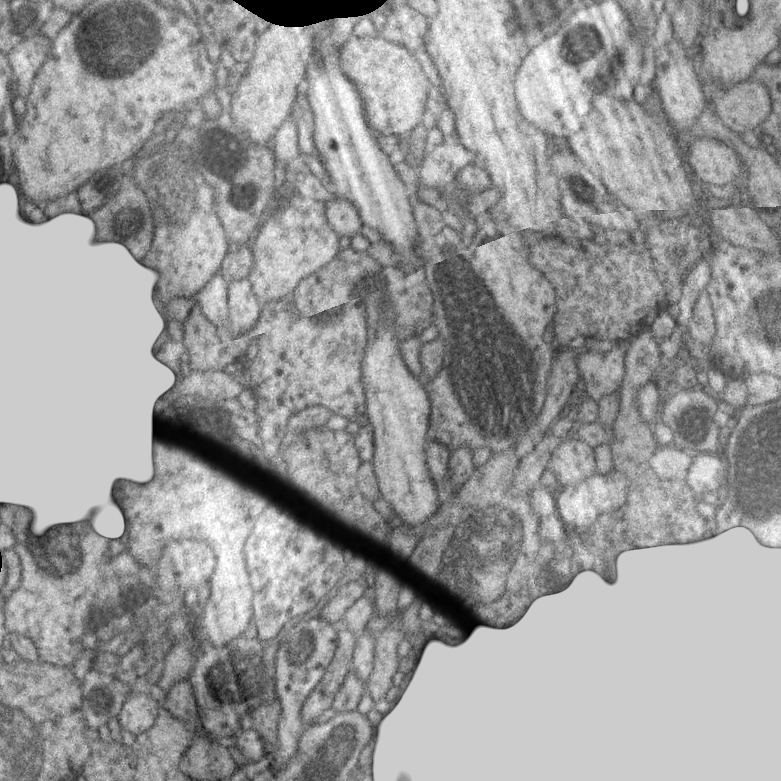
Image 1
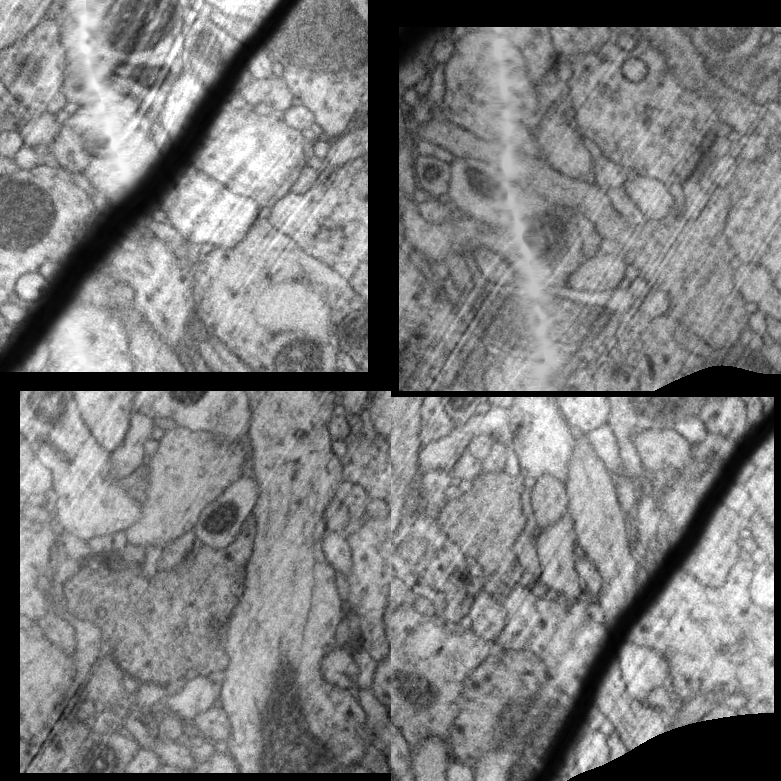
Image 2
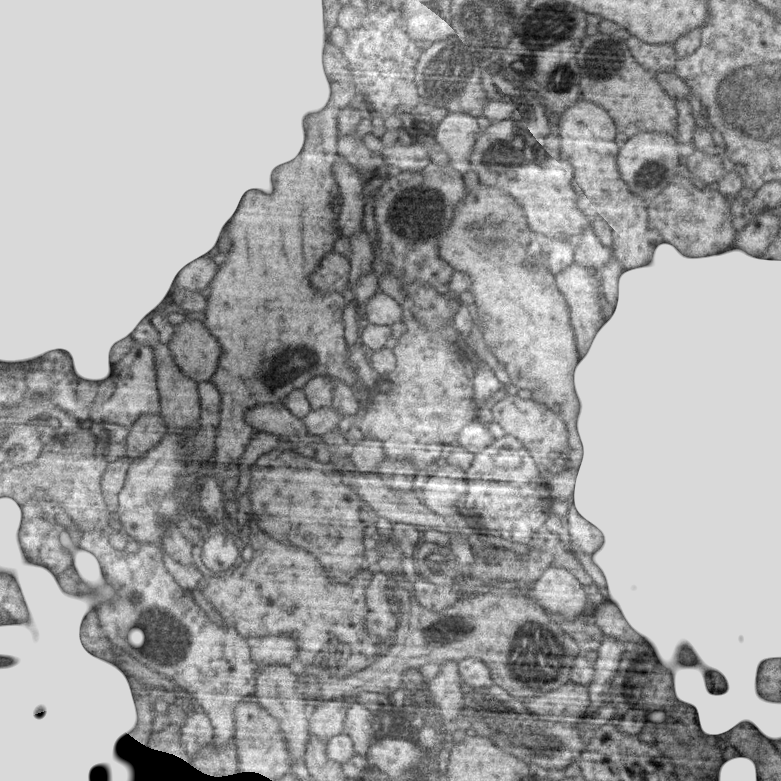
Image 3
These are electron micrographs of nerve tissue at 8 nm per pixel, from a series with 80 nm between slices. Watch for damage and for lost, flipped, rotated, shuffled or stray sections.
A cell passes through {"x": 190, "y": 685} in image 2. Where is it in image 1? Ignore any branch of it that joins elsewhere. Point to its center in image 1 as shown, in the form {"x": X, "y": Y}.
{"x": 600, "y": 374}

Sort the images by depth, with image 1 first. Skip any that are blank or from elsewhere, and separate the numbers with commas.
1, 2, 3

